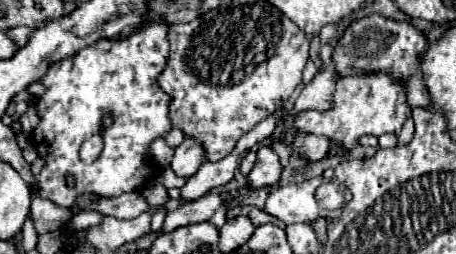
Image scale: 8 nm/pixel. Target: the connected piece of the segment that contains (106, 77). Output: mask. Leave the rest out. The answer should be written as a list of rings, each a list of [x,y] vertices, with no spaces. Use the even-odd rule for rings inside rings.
[[[160,22],[148,24],[144,32],[138,32],[136,36],[130,36],[128,40],[116,40],[114,44],[108,40],[98,40],[96,44],[82,48],[76,56],[68,60],[60,60],[52,64],[46,72],[46,76],[40,80],[46,86],[44,96],[38,98],[36,108],[40,122],[36,130],[32,132],[32,144],[38,152],[38,156],[44,160],[42,172],[36,176],[36,190],[40,198],[46,198],[58,206],[74,206],[76,196],[84,192],[92,192],[96,196],[120,196],[124,192],[134,192],[142,188],[154,174],[152,164],[148,162],[150,150],[148,146],[152,140],[166,136],[172,130],[172,122],[168,116],[168,94],[156,88],[156,76],[164,70],[164,64],[168,60],[168,40],[166,40],[168,26]],[[106,112],[114,114],[114,124],[106,130],[100,130],[100,120]],[[94,134],[102,134],[104,150],[92,164],[84,164],[78,156],[80,146],[84,140],[88,140]],[[72,176],[76,182],[74,186],[66,184],[66,178]]]

